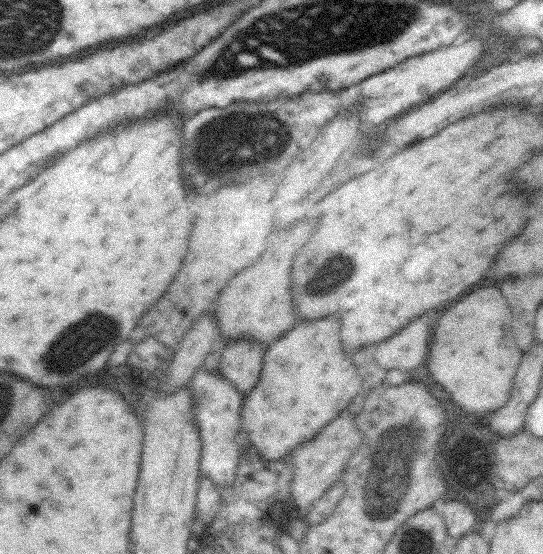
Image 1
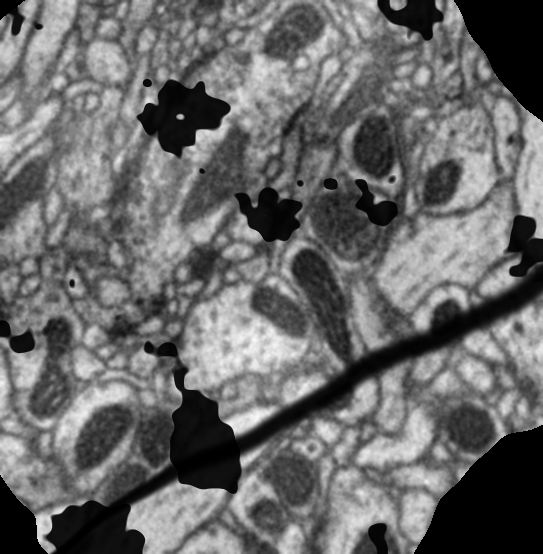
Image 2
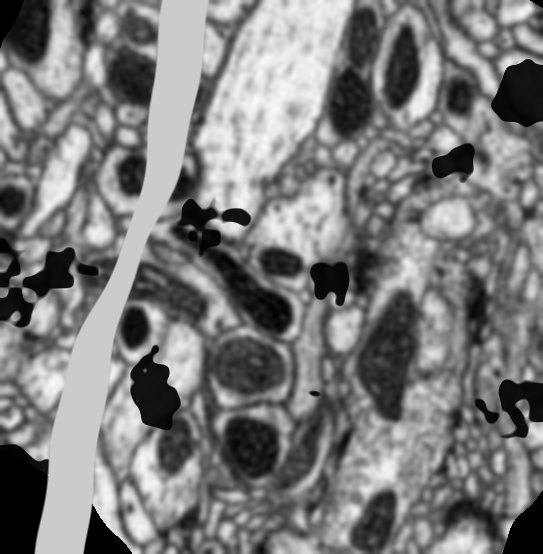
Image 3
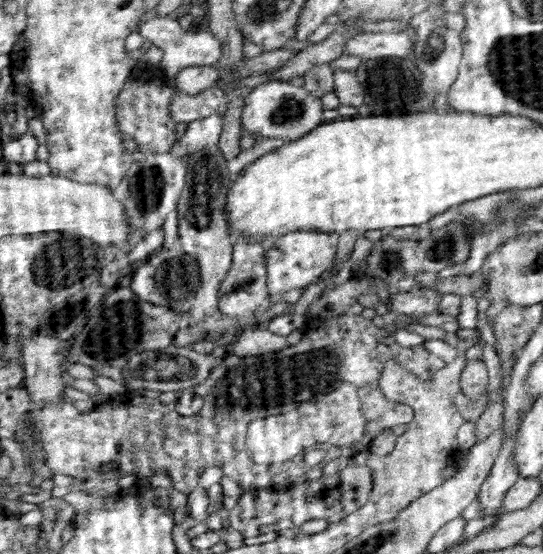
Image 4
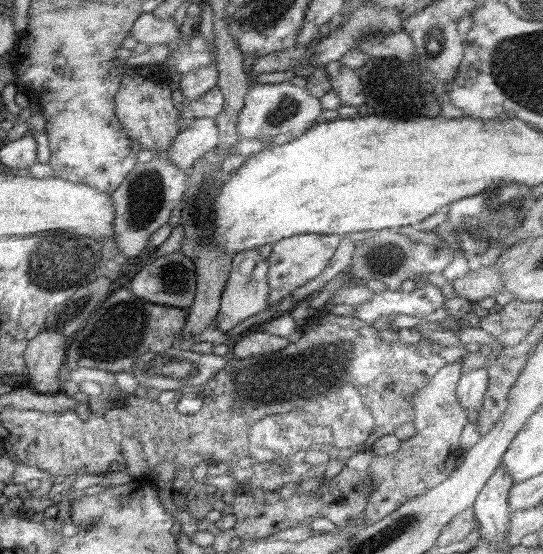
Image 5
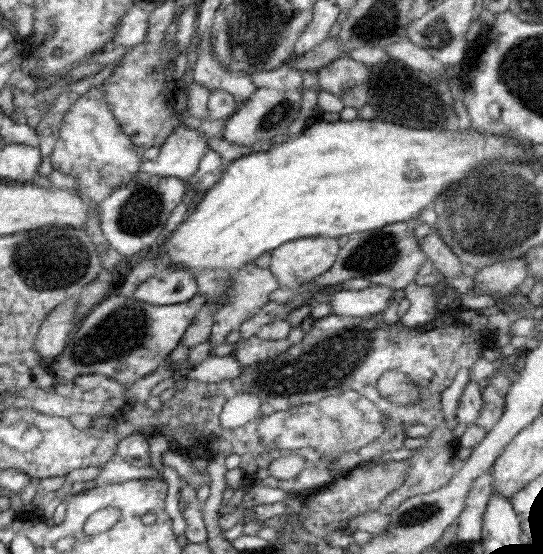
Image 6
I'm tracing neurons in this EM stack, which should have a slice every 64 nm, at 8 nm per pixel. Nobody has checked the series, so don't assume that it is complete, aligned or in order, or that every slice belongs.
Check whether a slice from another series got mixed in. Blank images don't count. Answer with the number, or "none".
1

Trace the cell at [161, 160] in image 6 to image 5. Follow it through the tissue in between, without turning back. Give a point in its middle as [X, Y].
[191, 145]

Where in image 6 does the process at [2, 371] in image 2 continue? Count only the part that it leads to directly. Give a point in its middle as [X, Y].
[535, 449]

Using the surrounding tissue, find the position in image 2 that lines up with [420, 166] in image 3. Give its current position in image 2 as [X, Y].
[115, 347]

